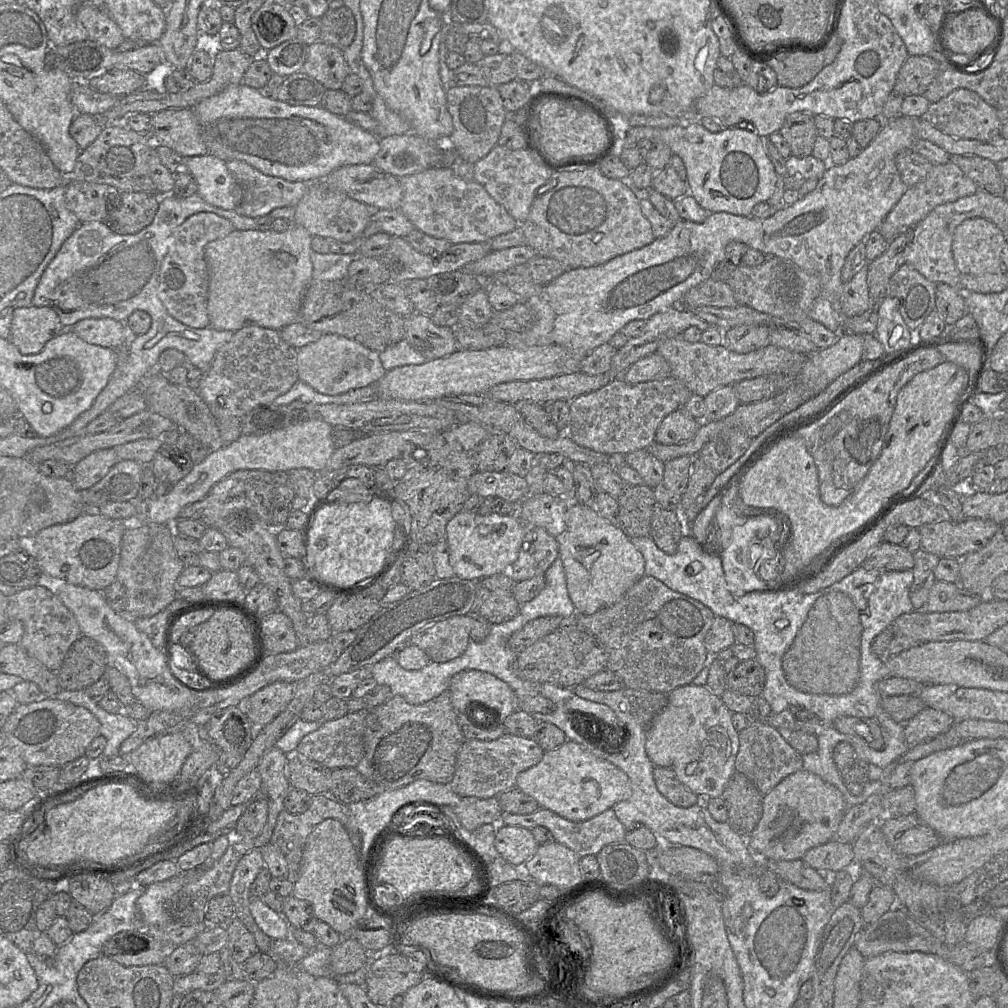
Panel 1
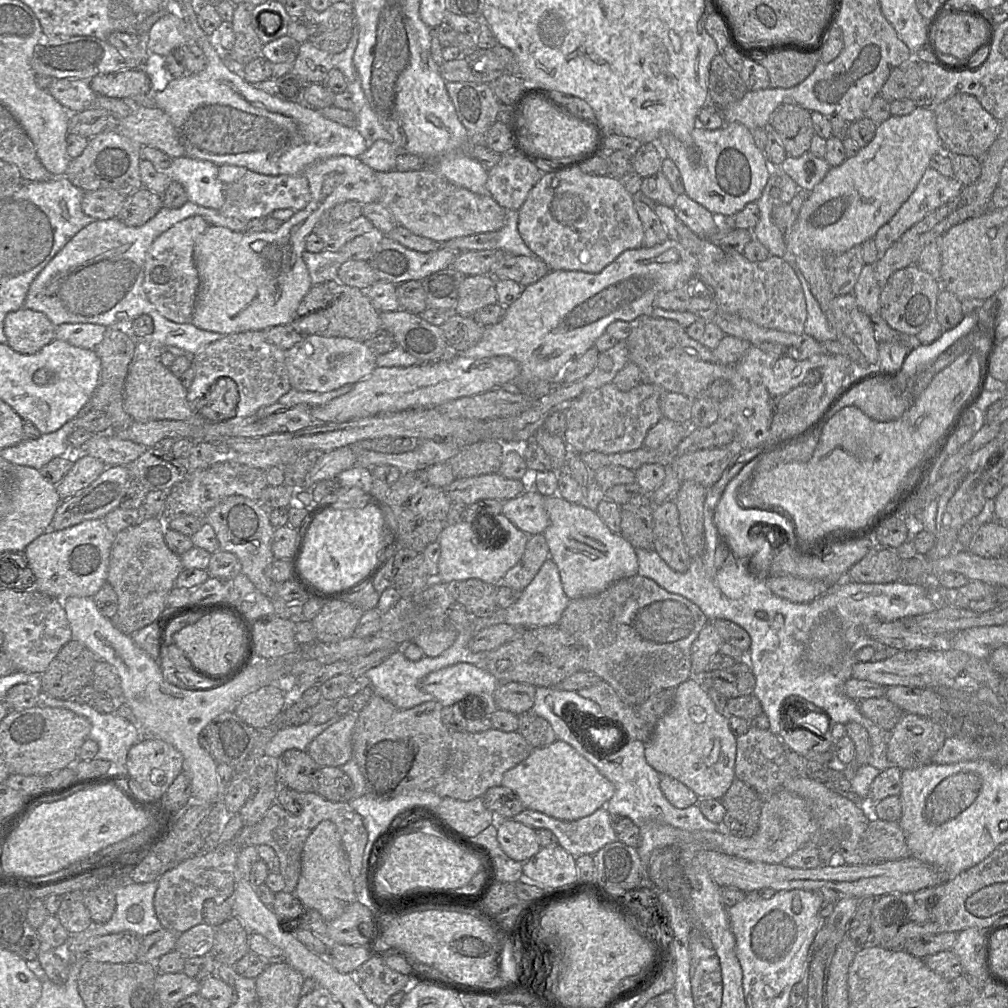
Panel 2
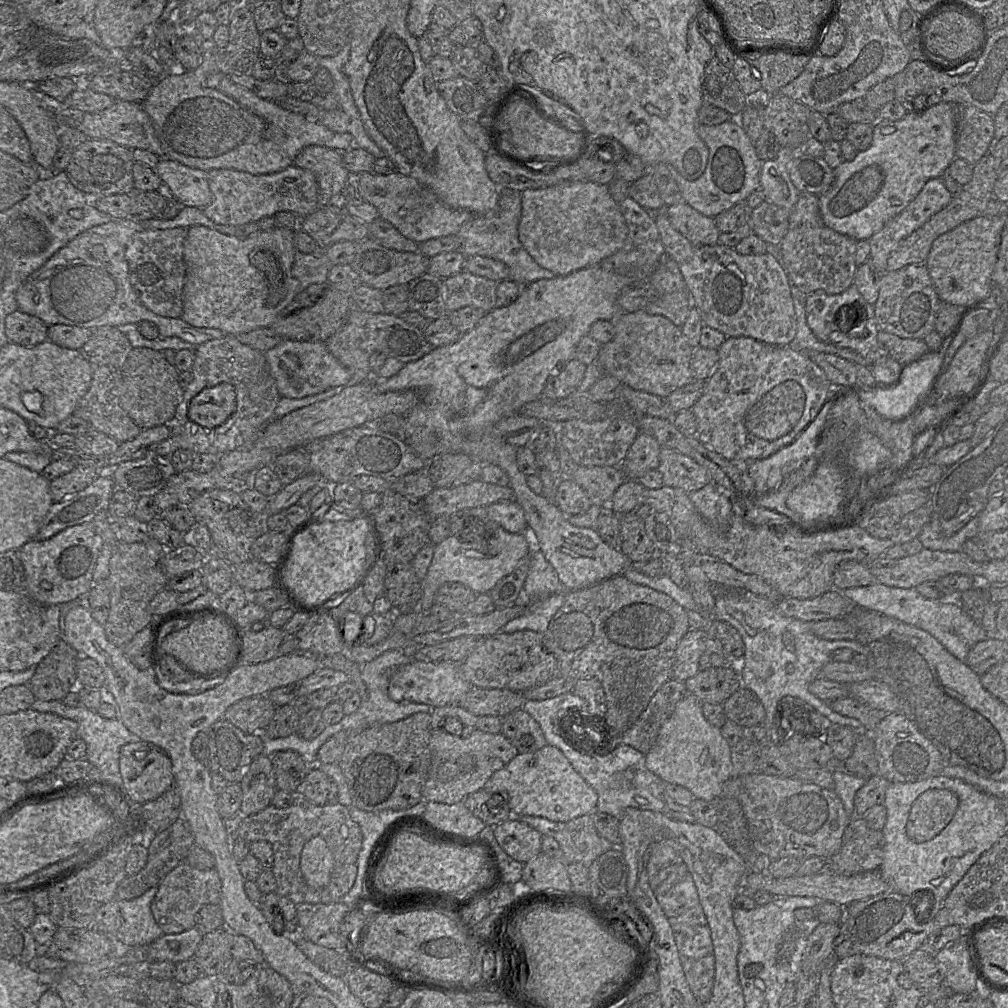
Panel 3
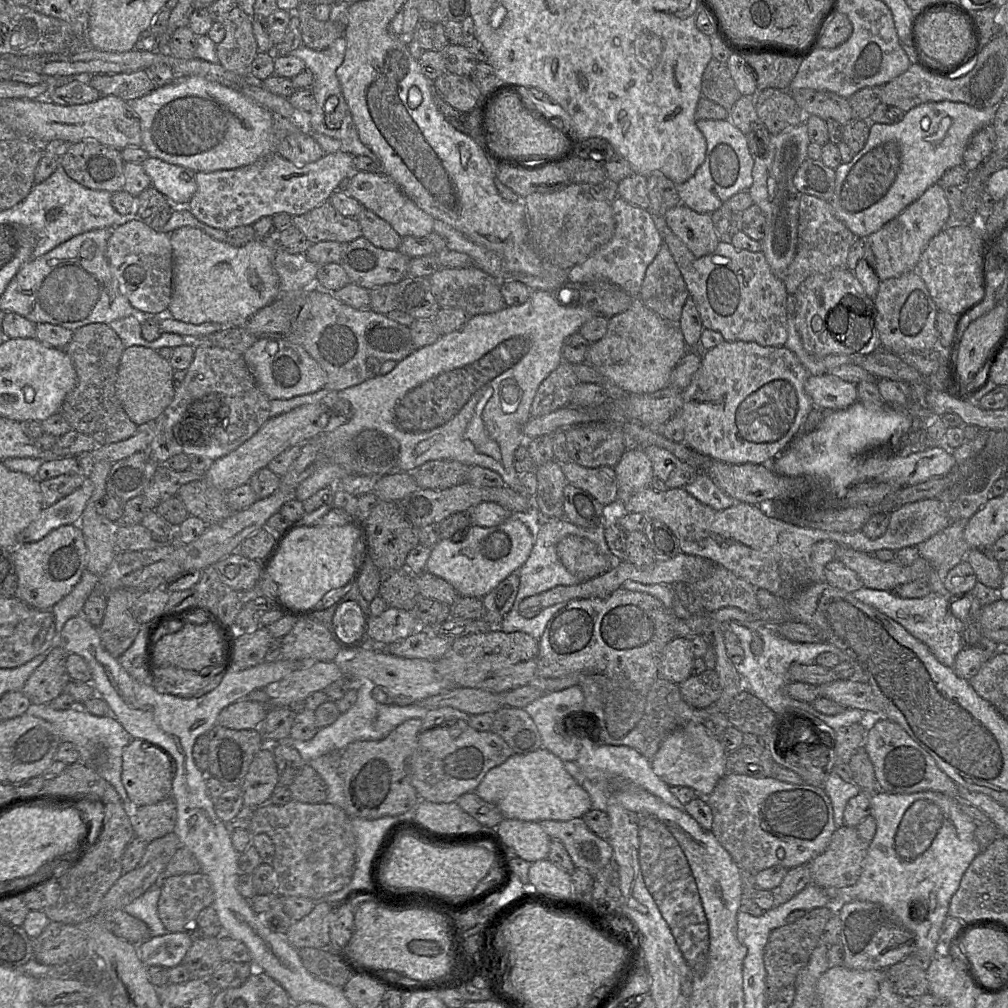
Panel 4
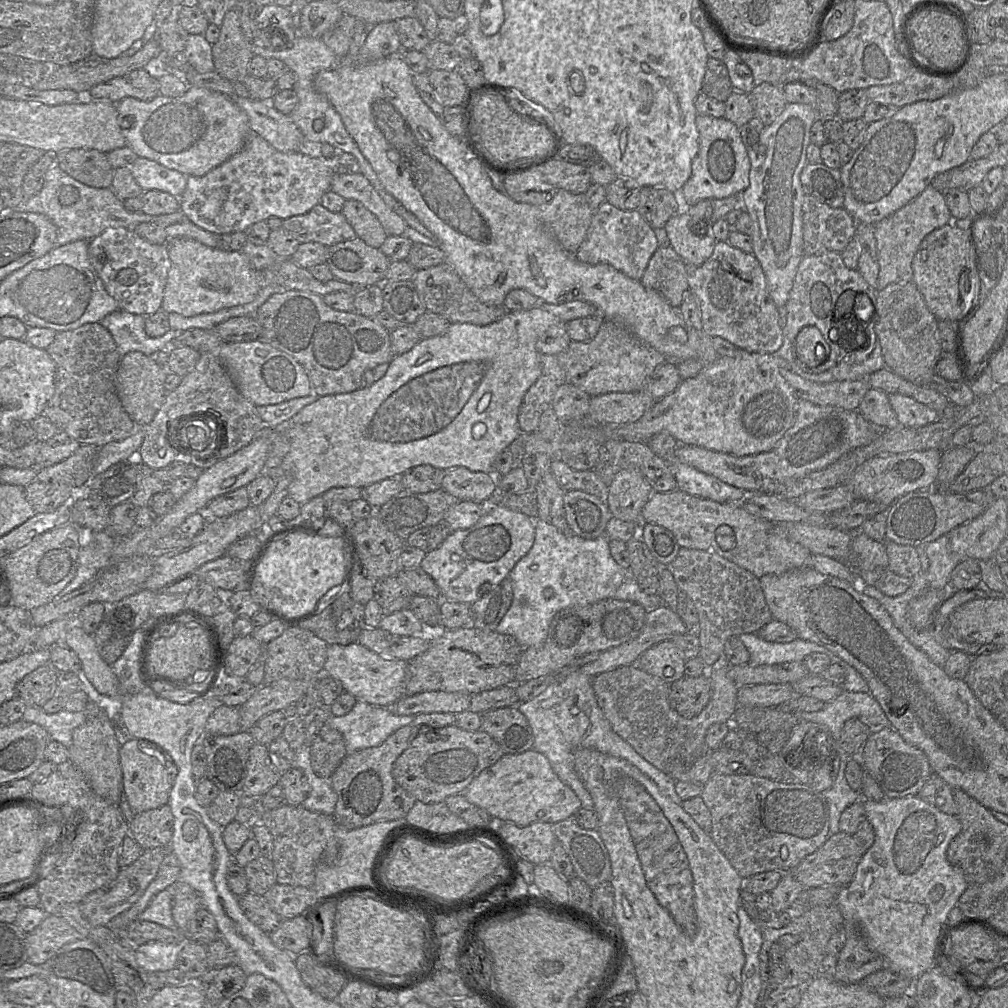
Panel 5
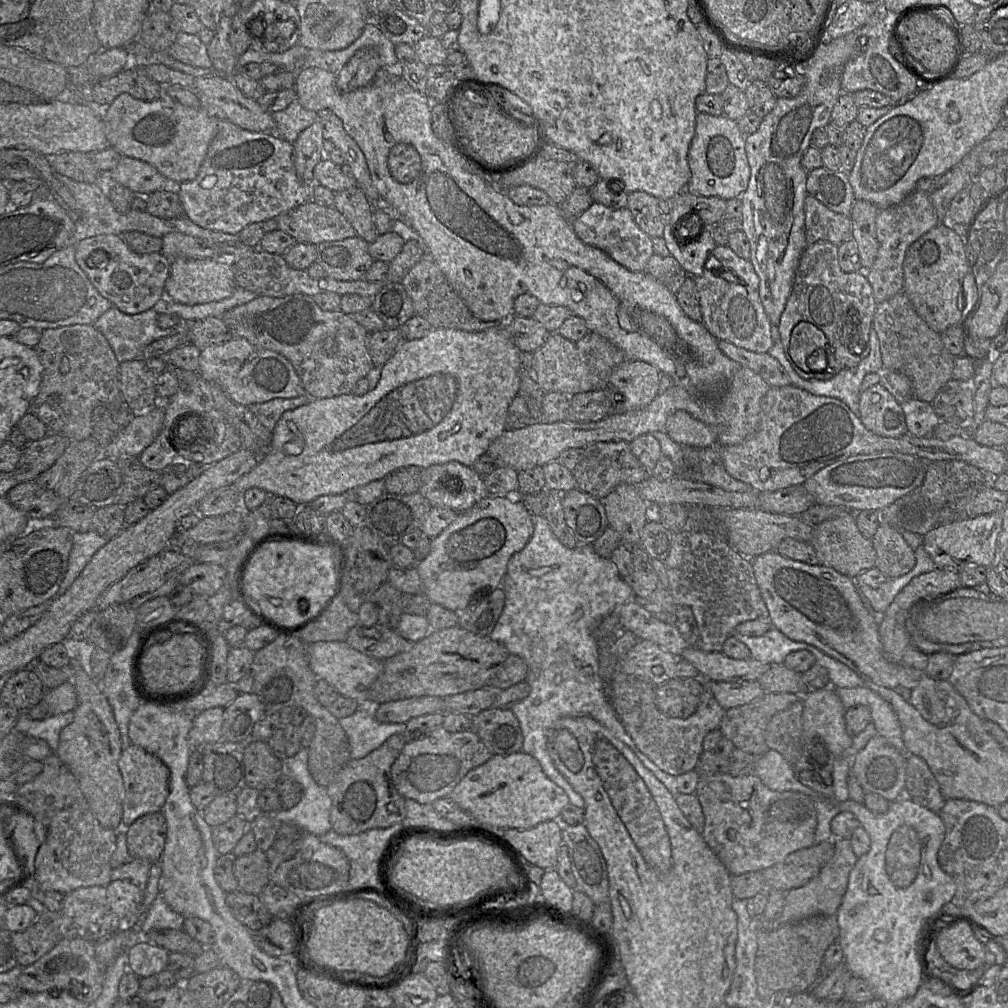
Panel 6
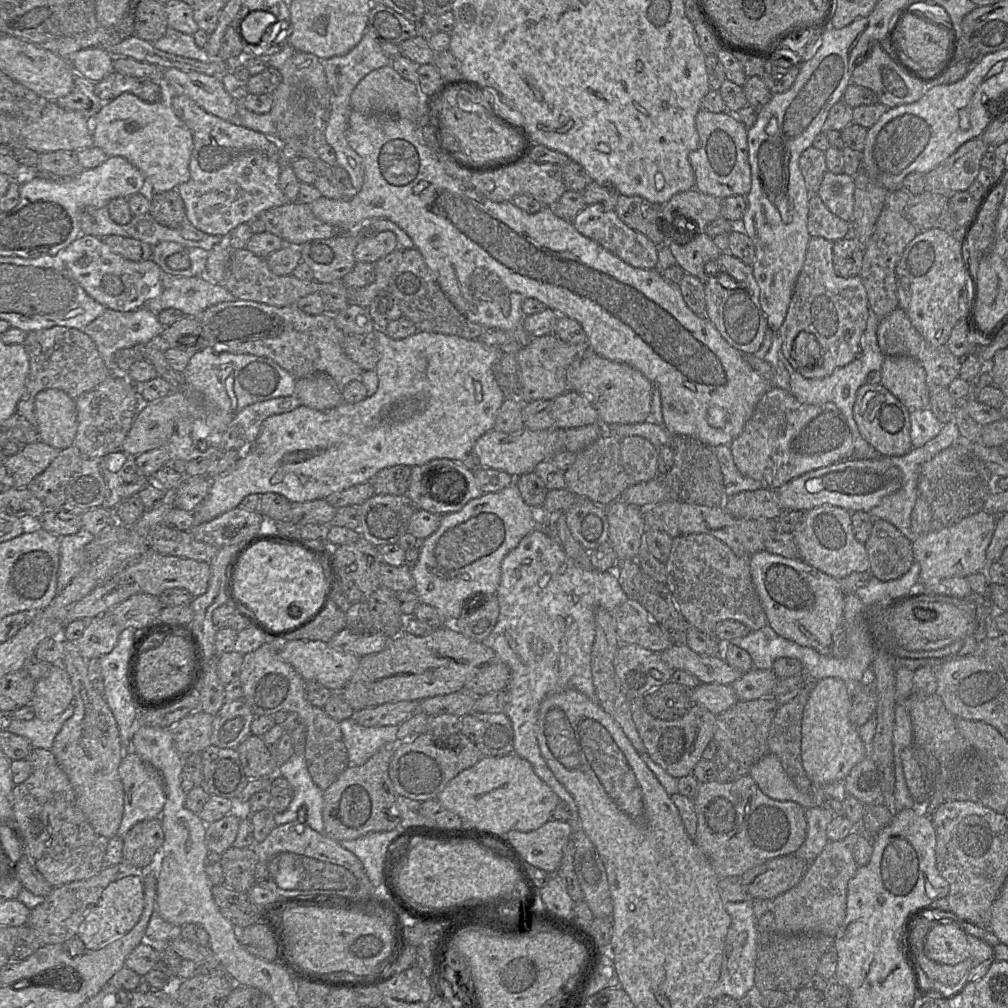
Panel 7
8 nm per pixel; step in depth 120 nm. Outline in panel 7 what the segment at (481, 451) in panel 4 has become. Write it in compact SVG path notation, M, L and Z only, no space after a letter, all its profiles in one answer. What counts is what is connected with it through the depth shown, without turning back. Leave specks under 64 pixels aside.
M377 327L371 334L373 334L376 339L377 349L380 353L380 359L374 370L379 379L377 392L361 402L350 404L343 401L338 406L329 410L320 411L301 405L292 412L268 417L262 423L258 437L251 447L242 454L235 467L225 475L212 477L208 496L193 510L193 512L191 512L194 518L194 526L209 522L239 507L243 499L251 494L263 495L266 493L277 493L284 496L291 504L300 504L308 501L325 499L334 493L369 482L374 475L384 468L396 465L408 467L421 466L435 459L450 459L461 462L471 454L472 448L478 438L494 429L497 413L507 398L504 391L498 385L493 371L494 365L501 354L498 347L487 345L478 339L469 340L459 336L432 332L419 331L400 340L390 338L383 329Z

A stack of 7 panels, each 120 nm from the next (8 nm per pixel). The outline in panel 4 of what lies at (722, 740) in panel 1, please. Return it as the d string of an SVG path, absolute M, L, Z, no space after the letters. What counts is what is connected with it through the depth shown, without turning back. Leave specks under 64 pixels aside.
M689 722L669 734L651 759L653 772L669 786L687 786L706 798L728 772L727 751L701 722Z

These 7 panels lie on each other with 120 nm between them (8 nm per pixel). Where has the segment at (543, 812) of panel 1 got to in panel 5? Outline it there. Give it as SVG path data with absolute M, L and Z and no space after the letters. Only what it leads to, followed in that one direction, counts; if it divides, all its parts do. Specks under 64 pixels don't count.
M569 817L554 824L553 832L570 858L575 876L592 889L610 880L609 855L596 830L586 830Z

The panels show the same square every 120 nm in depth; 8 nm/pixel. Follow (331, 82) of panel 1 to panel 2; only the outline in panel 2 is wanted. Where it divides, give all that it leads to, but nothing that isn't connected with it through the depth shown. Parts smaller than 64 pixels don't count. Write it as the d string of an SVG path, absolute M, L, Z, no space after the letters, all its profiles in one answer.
M306 41L300 46L300 50L292 72L301 76L308 83L321 84L327 77L329 71L334 68L332 55L315 47Z

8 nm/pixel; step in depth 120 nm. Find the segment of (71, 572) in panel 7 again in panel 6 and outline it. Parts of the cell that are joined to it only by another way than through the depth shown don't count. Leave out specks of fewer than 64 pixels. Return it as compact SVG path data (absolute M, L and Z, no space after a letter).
M95 531L73 533L72 549L68 559L66 575L60 585L57 596L63 595L68 590L92 557L105 546L108 541L108 539L103 538Z

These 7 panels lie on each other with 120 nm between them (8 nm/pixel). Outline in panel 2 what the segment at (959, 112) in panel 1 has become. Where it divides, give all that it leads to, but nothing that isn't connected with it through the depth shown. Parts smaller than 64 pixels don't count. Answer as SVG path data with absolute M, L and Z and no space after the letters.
M955 94L934 107L933 110L938 134L950 155L968 155L982 159L998 136L1001 122L971 94Z

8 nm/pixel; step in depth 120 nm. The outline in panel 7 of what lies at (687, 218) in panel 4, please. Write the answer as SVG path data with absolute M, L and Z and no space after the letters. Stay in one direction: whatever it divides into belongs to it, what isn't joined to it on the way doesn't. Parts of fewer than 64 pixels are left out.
M698 232L685 243L675 240L669 242L669 249L685 273L691 274L702 281L708 276L705 265L708 262L716 262L722 251L714 243L713 239L705 232Z

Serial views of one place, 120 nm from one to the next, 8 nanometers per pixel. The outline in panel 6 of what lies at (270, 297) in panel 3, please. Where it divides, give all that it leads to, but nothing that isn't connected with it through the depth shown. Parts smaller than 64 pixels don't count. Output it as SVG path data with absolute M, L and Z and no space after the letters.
M177 258L170 263L170 273L165 281L164 290L169 299L186 305L204 304L230 297L235 288L231 260L226 258L186 259Z

